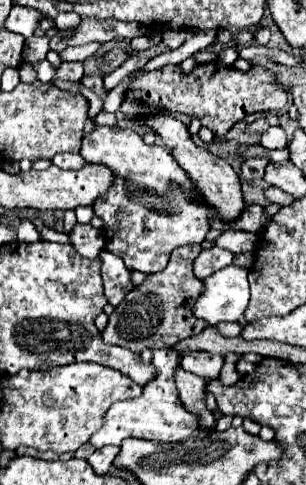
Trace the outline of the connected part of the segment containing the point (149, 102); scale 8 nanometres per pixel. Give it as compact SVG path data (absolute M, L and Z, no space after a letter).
M212 61L212 63L196 65L194 71L188 75L182 75L178 65L168 65L148 75L136 77L124 97L124 103L120 105L120 111L124 111L134 119L144 115L154 115L156 111L162 113L180 111L192 117L200 117L204 127L212 129L214 135L224 137L228 129L246 115L256 111L282 109L286 101L288 101L288 93L284 85L278 83L268 69L254 65L250 71L244 73L234 67L218 65L216 61Z

